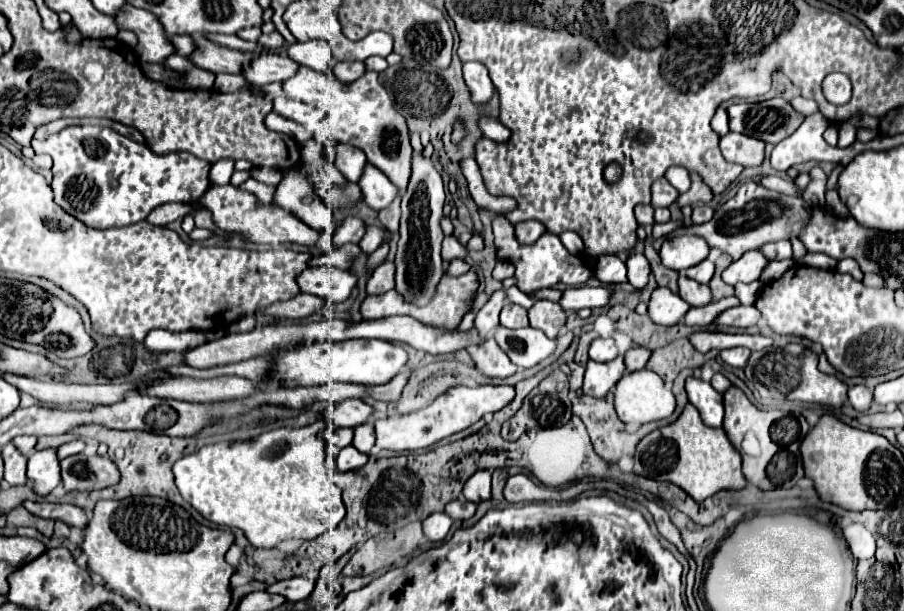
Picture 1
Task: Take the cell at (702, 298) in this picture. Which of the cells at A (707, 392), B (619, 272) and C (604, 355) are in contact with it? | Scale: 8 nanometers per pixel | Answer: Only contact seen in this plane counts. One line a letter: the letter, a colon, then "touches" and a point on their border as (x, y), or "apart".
A: apart
B: apart
C: apart

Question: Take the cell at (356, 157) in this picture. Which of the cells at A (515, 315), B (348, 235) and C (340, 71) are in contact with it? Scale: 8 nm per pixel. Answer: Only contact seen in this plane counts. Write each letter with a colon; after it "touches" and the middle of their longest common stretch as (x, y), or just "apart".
A: apart
B: apart
C: apart

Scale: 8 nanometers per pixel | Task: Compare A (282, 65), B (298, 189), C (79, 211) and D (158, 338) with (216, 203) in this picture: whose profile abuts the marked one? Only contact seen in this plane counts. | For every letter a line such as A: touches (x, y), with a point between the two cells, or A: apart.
A: apart
B: touches (293, 214)
C: touches (204, 193)
D: apart

